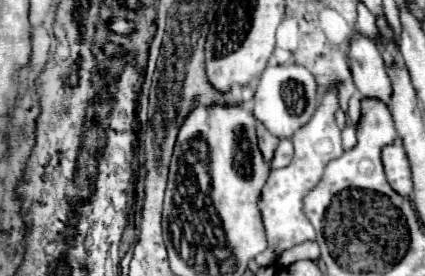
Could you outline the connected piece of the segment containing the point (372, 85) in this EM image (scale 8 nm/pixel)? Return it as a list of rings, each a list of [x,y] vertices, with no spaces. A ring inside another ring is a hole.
[[[364,36],[352,40],[350,44],[352,58],[352,76],[354,84],[360,90],[362,98],[390,102],[390,76],[386,76],[384,60],[376,48],[376,44]]]

